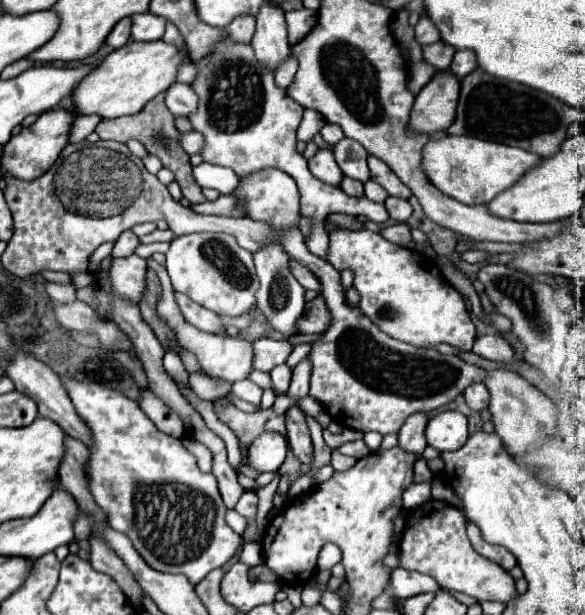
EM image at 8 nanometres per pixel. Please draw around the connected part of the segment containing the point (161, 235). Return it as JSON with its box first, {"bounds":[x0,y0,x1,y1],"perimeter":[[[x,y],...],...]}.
{"bounds":[139,230,173,244],"perimeter":[[[155,230],[147,236],[139,238],[143,244],[153,244],[153,242],[171,242],[173,240],[173,232],[171,230]]]}

